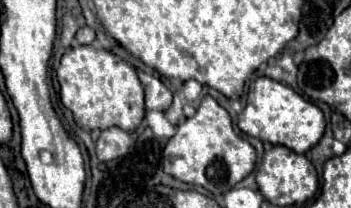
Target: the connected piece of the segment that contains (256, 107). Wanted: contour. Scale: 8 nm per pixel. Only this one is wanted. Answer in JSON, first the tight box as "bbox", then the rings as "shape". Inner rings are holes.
{"bbox":[238,76,326,154],"shape":[[[260,76],[250,84],[248,104],[242,110],[242,114],[238,116],[238,128],[244,134],[254,136],[262,142],[280,144],[280,146],[294,150],[296,154],[306,154],[310,148],[314,148],[320,142],[326,122],[324,122],[322,110],[318,106],[314,106],[312,102],[304,100],[290,86],[280,84],[272,78]]]}

